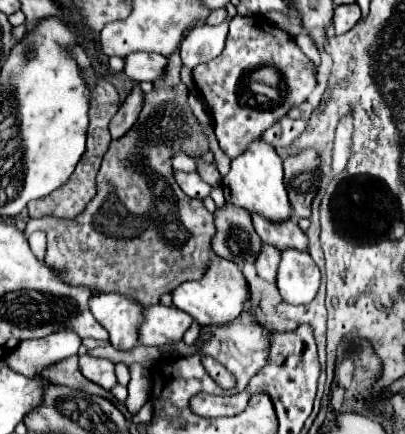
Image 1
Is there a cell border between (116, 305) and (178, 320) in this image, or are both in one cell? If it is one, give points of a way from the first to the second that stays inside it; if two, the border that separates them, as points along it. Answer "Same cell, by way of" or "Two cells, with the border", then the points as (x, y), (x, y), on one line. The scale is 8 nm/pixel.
Two cells, with the border (140, 344), (138, 329), (141, 329), (142, 321), (144, 321), (144, 307)

